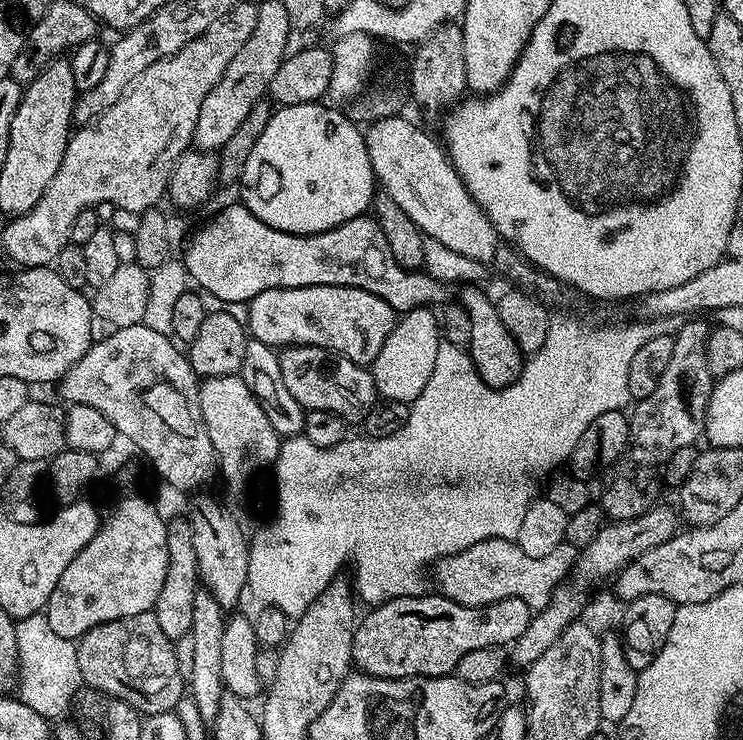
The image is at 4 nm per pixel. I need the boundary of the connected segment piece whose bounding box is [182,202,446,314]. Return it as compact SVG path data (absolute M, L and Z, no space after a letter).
M235 202L224 209L222 209L216 216L212 217L192 238L189 242L184 256L182 256L182 263L186 267L189 279L196 285L202 292L214 294L220 300L228 302L248 303L258 293L264 293L268 289L274 288L305 288L308 285L338 285L348 286L349 288L366 290L367 293L374 294L381 297L386 301L392 309L398 314L403 314L411 309L422 308L427 306L436 306L445 301L444 290L445 285L436 281L434 277L429 275L424 270L404 268L394 261L393 254L390 253L390 246L386 243L386 236L383 234L381 227L378 226L374 218L363 216L358 219L351 219L350 222L343 223L342 226L335 227L334 230L324 231L322 234L316 235L292 235L289 232L274 230L270 226L266 226L261 219L257 218L254 213L243 205L243 203Z

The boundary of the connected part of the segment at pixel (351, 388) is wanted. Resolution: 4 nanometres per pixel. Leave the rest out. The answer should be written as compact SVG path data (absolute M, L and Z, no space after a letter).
M297 344L290 348L279 349L280 365L282 366L282 382L286 382L286 390L298 398L298 402L305 410L330 410L330 414L338 414L342 419L349 422L363 421L364 416L372 405L377 403L376 387L371 371L365 365L350 362L350 358L340 356L329 348L319 348L309 344Z

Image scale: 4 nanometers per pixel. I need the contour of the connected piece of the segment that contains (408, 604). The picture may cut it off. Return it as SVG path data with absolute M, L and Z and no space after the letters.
M425 594L422 596L399 596L393 600L387 600L385 604L377 604L368 613L359 617L356 633L354 634L354 642L352 643L352 664L365 676L377 676L378 678L386 678L387 680L397 680L398 678L410 678L411 676L446 676L455 673L458 662L462 662L465 654L470 654L470 650L482 650L482 646L510 646L518 638L522 638L522 634L526 630L526 626L530 626L534 609L526 606L526 602L522 602L522 598L502 598L502 602L494 602L479 608L478 606L462 606L453 600L447 600L445 596L439 594Z

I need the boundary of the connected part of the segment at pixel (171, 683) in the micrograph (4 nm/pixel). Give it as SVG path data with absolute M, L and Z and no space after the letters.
M155 611L130 614L130 618L118 618L102 622L81 636L77 645L78 669L81 670L83 683L91 691L102 692L126 702L135 712L153 716L163 712L176 712L180 699L186 696L186 678L178 670L175 643L166 638L158 623Z

